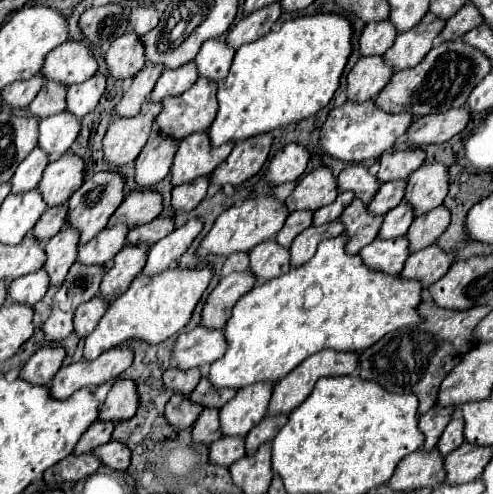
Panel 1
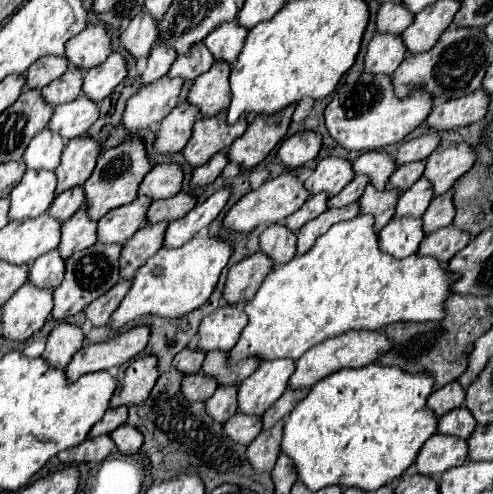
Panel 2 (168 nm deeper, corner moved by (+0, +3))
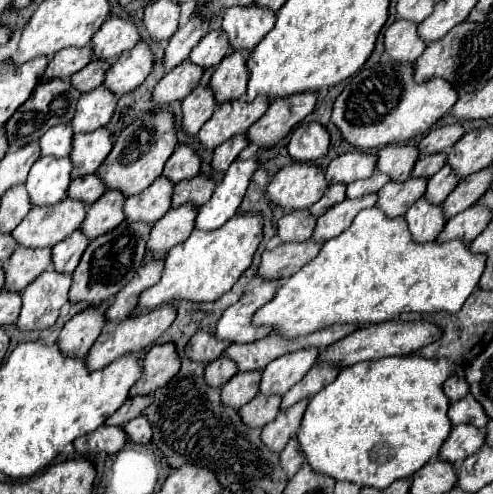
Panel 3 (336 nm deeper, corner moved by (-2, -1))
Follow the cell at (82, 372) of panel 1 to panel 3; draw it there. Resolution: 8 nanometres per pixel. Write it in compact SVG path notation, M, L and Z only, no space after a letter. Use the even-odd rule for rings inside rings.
M162 306L158 310L152 310L148 314L142 314L142 316L134 316L134 318L128 318L128 320L122 320L118 324L108 324L100 338L94 342L94 346L90 348L88 356L86 356L86 366L88 370L102 370L102 366L108 366L112 364L116 358L124 356L124 354L134 354L142 348L148 348L152 346L168 328L170 324L174 322L176 318L176 310L172 306Z

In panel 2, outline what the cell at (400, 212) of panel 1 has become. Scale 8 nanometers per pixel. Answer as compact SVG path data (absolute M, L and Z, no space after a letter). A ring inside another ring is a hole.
M420 178L412 188L408 188L396 206L396 214L398 216L422 216L428 208L428 204L434 198L434 190L432 184L428 182L428 178Z

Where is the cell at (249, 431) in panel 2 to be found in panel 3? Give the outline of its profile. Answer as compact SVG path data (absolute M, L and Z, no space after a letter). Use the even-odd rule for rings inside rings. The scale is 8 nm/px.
M258 394L246 406L240 408L242 422L248 428L264 428L280 412L280 396L262 396Z

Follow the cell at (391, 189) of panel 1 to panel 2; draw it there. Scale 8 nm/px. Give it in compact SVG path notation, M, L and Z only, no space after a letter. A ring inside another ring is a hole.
M416 160L410 164L398 166L390 178L390 186L396 186L400 190L408 190L424 174L424 168L426 168L426 160Z

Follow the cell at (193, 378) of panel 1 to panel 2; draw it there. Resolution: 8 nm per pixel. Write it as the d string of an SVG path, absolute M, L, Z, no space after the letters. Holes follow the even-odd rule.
M184 348L182 352L176 354L174 358L174 366L180 368L180 372L198 372L202 368L202 362L206 358L204 350L194 350L194 348Z

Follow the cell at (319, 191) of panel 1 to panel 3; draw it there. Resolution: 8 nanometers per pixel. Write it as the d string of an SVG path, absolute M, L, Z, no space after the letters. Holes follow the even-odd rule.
M348 152L334 158L326 168L328 186L334 184L350 184L360 178L368 178L374 172L376 156L364 152Z

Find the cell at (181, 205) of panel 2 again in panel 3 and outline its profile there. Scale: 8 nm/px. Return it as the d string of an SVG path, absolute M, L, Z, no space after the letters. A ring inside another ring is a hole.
M198 174L192 180L182 180L174 186L170 208L178 208L182 204L194 204L196 208L200 208L202 204L206 204L212 198L214 186L216 184L210 178L204 178L202 174Z

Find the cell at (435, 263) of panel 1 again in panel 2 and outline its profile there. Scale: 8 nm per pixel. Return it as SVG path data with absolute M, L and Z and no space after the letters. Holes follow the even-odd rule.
M454 224L444 226L436 232L424 236L418 254L422 256L436 256L442 262L448 262L456 252L460 252L470 242L470 234L456 228Z

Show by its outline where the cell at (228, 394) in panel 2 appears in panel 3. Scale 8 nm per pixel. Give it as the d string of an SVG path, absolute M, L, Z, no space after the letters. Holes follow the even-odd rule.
M260 372L236 374L222 386L222 394L220 394L222 404L226 404L226 408L240 410L258 394L258 384L260 384Z

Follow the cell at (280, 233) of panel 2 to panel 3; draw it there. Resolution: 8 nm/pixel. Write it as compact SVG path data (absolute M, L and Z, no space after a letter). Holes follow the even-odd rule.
M294 210L292 214L284 214L278 220L278 228L276 228L276 236L280 238L282 244L286 242L306 242L312 236L314 230L314 222L316 218L308 218L310 214L306 210Z

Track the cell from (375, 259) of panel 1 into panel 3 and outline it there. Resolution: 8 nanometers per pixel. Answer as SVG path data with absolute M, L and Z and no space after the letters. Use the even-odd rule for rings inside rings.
M420 198L418 202L410 206L410 210L404 214L404 220L412 234L412 240L422 242L422 244L436 240L442 226L446 224L442 206L434 206L424 198Z

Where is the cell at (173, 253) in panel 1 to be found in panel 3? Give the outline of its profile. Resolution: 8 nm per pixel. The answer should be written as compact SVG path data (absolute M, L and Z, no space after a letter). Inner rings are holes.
M256 158L250 160L236 160L224 174L222 182L216 186L216 192L212 198L198 208L194 228L196 230L216 230L220 228L226 220L230 220L248 188L250 176L258 168Z

